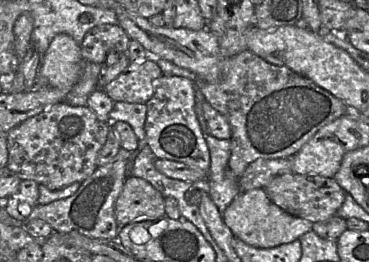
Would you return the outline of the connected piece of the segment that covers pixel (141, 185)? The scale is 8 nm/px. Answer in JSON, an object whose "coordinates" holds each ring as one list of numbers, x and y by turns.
{"coordinates":[[128,176,115,202,114,215,120,227,165,216,164,197,144,179]]}

